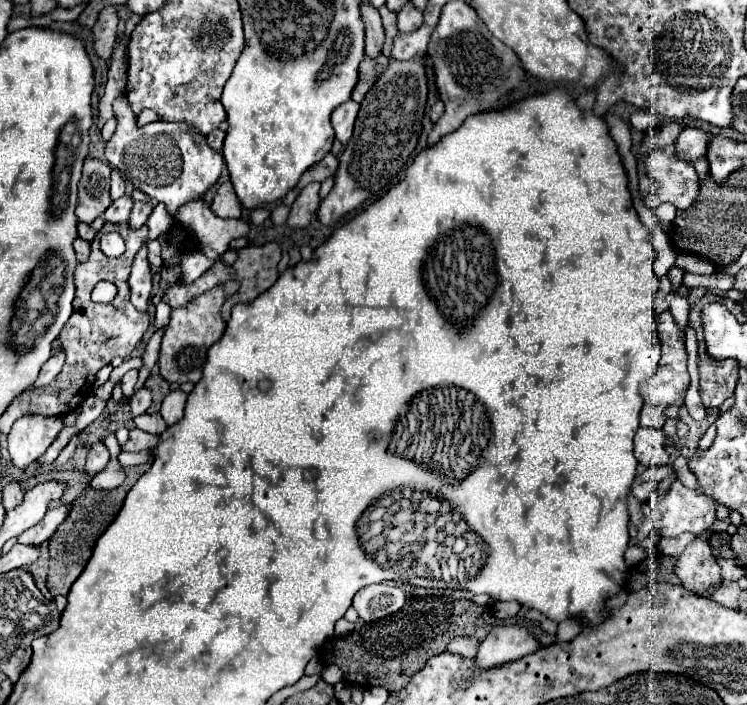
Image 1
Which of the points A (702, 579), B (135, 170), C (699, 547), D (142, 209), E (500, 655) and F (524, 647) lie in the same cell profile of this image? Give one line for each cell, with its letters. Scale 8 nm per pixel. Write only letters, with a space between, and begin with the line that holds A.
A C
B
D
E F

